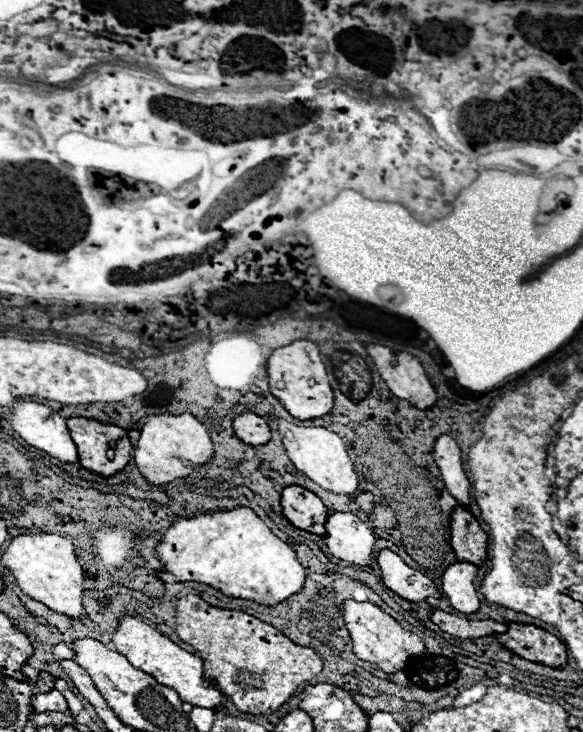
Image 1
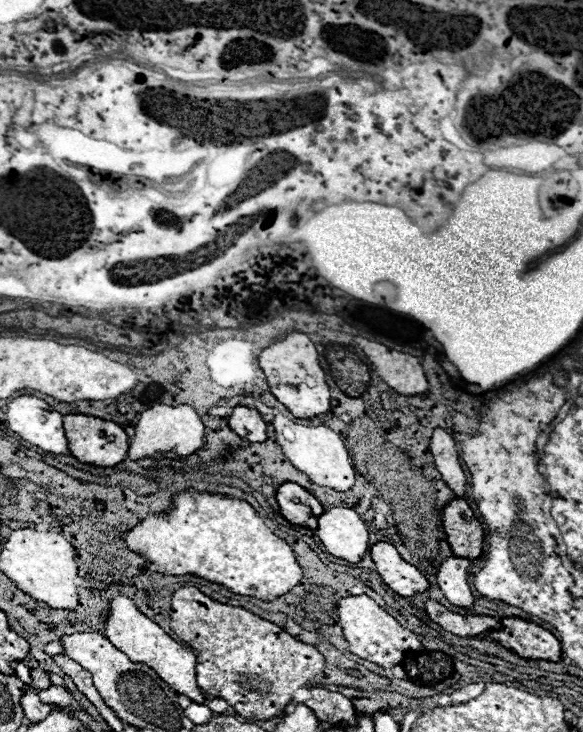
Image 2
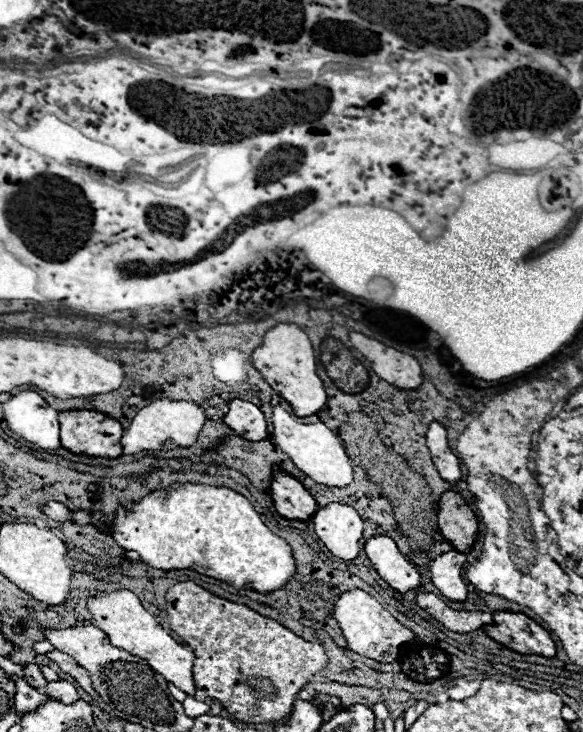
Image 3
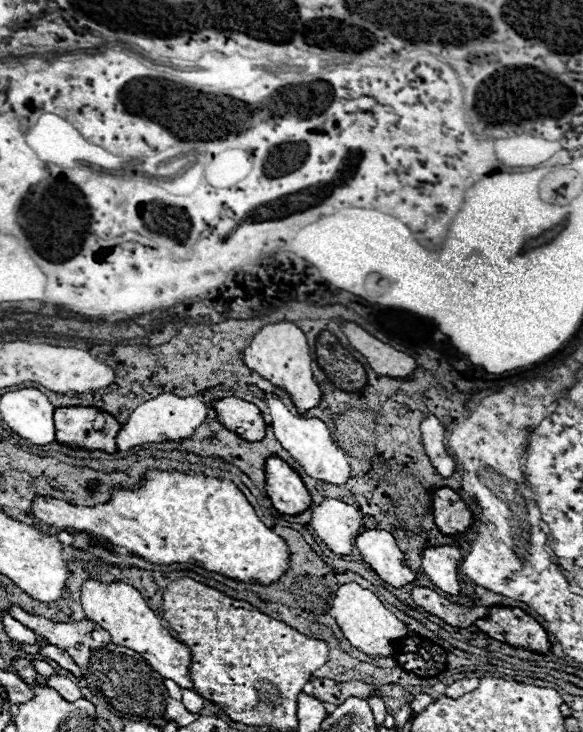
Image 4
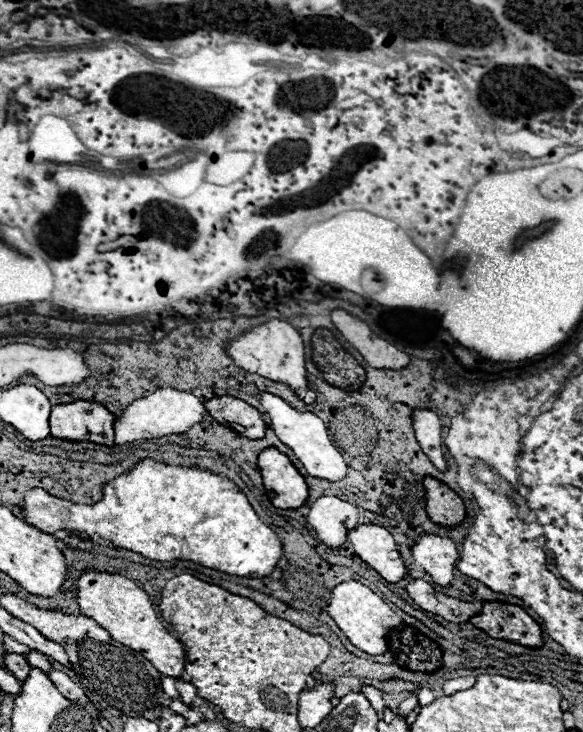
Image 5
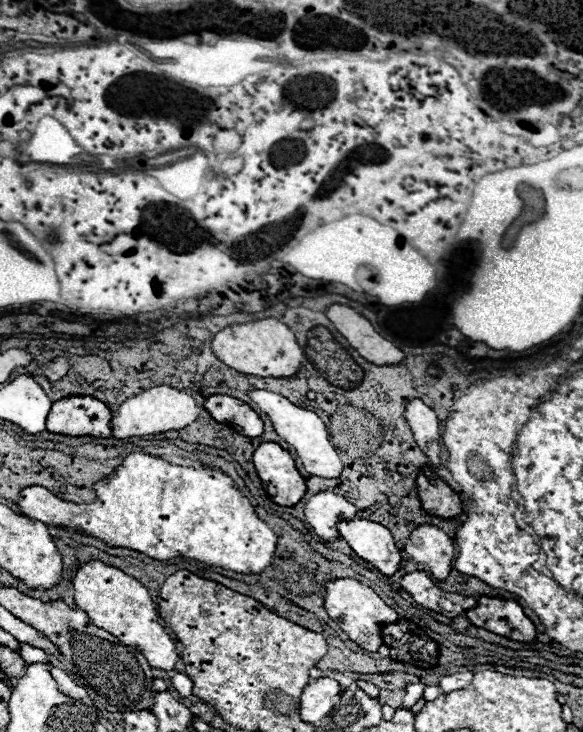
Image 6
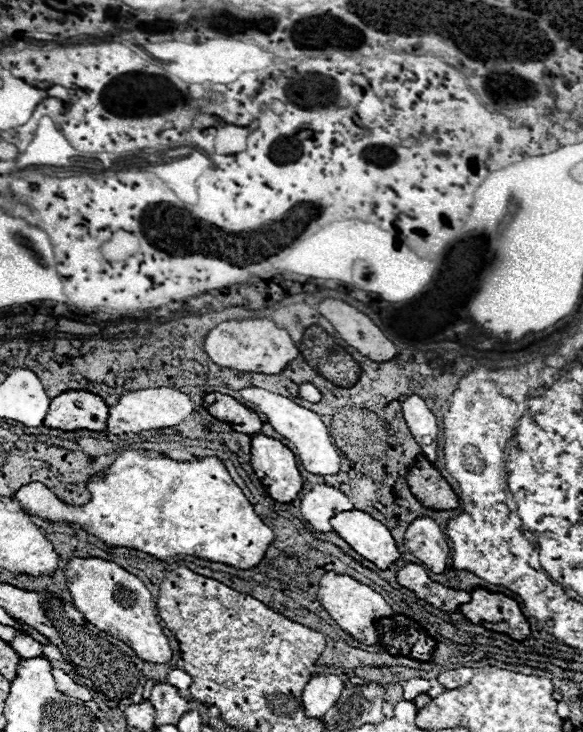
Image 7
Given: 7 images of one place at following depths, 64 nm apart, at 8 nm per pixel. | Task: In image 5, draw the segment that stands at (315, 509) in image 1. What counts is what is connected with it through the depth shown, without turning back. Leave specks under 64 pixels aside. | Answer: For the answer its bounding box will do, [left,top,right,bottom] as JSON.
[258,446,308,510]

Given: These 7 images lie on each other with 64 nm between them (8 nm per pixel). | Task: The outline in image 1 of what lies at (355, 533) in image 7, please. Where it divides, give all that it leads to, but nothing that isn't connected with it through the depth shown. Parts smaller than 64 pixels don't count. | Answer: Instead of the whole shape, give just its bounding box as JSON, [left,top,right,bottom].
[376,548,440,602]

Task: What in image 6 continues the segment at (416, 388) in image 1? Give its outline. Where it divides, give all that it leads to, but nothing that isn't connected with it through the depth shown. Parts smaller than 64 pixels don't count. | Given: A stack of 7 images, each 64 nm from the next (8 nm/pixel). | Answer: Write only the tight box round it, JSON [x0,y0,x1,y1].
[324,304,404,366]

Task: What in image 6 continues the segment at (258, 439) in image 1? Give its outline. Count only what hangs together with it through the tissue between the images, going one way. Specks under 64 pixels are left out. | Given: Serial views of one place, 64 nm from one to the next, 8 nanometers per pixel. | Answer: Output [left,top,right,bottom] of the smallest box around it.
[204,394,264,438]

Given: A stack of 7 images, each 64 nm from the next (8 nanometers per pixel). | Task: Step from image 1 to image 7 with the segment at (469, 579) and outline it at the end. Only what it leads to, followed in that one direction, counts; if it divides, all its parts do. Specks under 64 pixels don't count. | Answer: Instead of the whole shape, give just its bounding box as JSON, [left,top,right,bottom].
[404,516,450,574]

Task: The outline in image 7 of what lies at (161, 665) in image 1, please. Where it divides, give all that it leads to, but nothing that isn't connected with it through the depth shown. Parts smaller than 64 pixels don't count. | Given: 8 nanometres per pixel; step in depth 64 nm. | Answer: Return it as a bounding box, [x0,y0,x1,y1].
[66,558,174,664]

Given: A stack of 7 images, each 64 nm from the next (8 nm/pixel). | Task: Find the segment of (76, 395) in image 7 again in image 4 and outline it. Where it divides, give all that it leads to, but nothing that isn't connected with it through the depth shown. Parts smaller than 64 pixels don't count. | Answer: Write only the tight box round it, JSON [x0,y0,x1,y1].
[54,406,120,452]

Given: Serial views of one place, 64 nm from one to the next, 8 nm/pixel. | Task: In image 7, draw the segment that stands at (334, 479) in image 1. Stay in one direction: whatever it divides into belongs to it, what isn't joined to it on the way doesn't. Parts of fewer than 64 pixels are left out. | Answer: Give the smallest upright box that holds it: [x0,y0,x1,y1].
[240,386,340,476]

